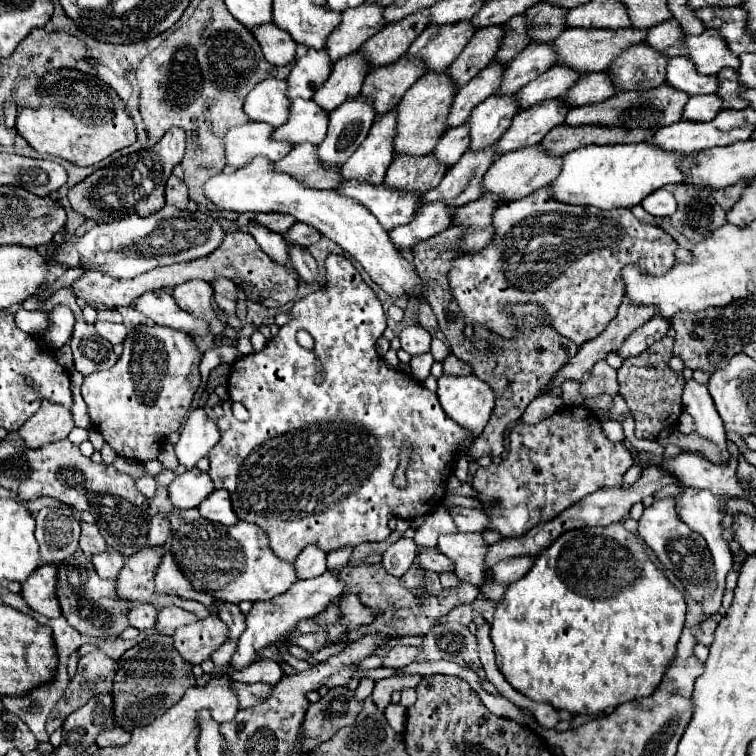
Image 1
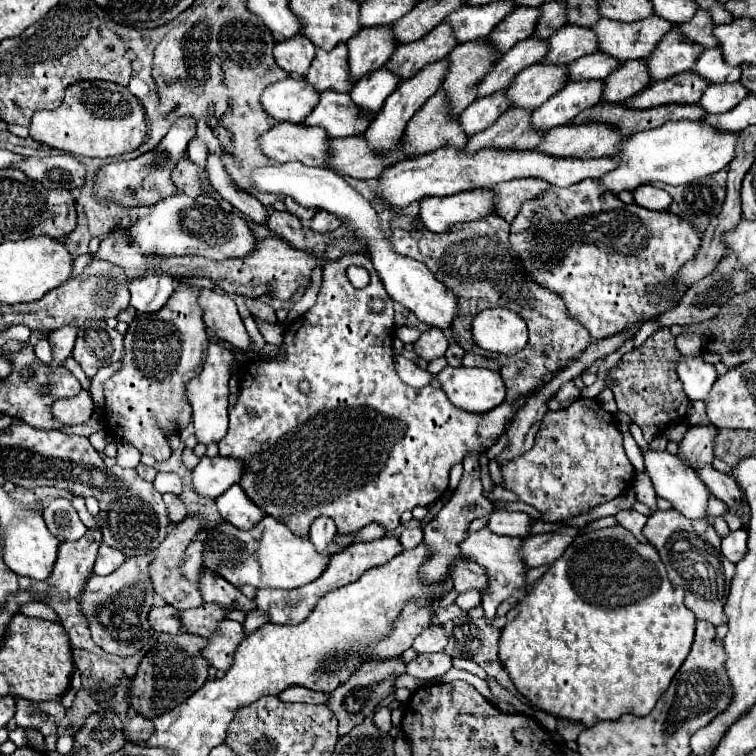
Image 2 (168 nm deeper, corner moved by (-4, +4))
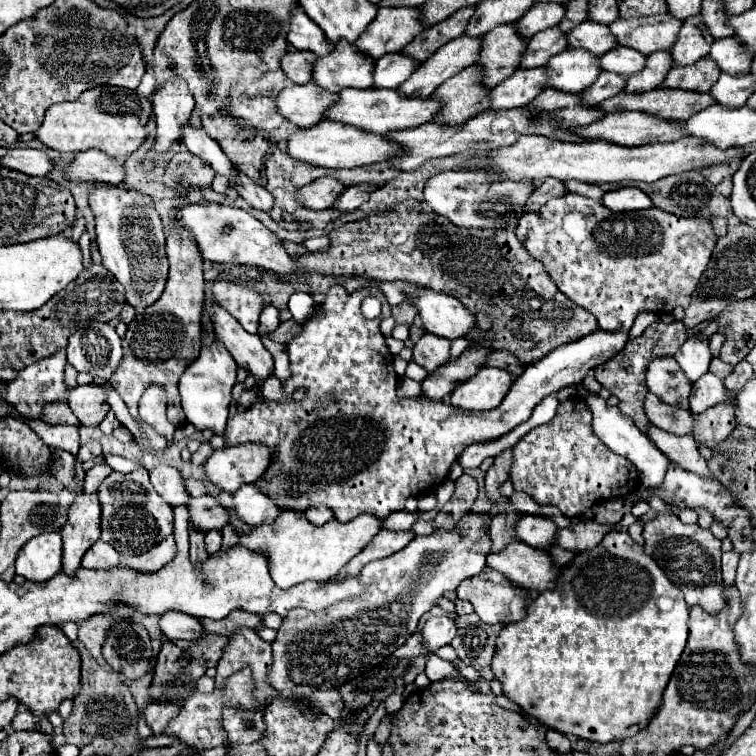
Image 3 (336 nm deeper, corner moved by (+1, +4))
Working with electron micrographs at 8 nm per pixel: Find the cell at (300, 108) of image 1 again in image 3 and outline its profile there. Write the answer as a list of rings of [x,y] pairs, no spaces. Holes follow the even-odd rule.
[[[345,88],[339,92],[339,102],[325,112],[327,120],[353,124],[361,130],[385,134],[389,130],[409,130],[413,126],[421,126],[425,122],[433,120],[433,114],[437,112],[437,102],[433,102],[433,96],[427,98],[411,98],[403,96],[397,90],[377,90],[377,88]]]

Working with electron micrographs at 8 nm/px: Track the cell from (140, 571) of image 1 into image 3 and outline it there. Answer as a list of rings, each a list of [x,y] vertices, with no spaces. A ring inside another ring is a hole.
[[[213,496],[191,498],[189,520],[193,522],[195,530],[199,530],[199,532],[221,530],[225,524],[229,524],[229,510],[225,506],[221,506]]]

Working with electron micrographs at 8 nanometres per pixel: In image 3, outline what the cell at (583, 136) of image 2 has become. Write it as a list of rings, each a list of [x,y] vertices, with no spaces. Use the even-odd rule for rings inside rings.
[[[607,114],[591,126],[577,128],[575,134],[587,140],[607,140],[619,146],[643,146],[645,142],[671,142],[681,138],[679,122],[661,122],[649,114]]]

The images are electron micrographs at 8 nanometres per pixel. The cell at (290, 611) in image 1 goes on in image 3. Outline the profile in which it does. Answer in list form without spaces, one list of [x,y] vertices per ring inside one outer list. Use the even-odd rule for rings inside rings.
[[[381,530],[367,546],[361,554],[357,554],[341,572],[337,578],[341,578],[343,574],[345,576],[357,576],[361,572],[361,568],[373,560],[379,560],[379,558],[385,558],[385,556],[391,556],[399,550],[403,550],[411,540],[415,538],[415,534],[411,530]]]

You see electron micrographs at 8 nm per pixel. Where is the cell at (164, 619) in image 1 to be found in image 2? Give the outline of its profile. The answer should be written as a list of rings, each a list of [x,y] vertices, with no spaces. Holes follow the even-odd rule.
[[[202,604],[192,610],[180,612],[180,624],[182,632],[196,634],[196,636],[210,636],[216,622],[220,622],[226,616],[226,610],[218,604]]]

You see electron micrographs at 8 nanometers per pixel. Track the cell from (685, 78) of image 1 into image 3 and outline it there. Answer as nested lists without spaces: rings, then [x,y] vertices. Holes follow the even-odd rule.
[[[733,36],[715,40],[709,56],[727,74],[747,74],[753,62],[753,54],[745,54],[745,50],[741,50],[741,42],[737,42]]]

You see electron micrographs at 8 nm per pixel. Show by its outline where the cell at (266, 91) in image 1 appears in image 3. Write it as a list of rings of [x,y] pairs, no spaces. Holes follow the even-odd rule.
[[[313,82],[289,84],[277,96],[277,108],[287,120],[305,128],[305,126],[315,126],[319,120],[323,120],[325,118],[323,110],[333,106],[337,98],[339,94],[321,90],[321,86],[313,86]]]

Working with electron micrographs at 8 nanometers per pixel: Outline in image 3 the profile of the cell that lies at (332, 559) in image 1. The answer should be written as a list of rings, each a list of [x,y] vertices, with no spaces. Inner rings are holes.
[[[407,510],[401,512],[393,512],[391,516],[385,518],[385,526],[383,528],[391,528],[391,530],[409,530],[409,526],[413,526],[419,518],[419,510],[415,510],[413,514]]]

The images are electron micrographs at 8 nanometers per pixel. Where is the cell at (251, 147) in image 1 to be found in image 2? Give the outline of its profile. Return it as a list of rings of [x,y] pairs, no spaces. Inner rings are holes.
[[[278,122],[258,138],[258,146],[272,162],[298,160],[306,166],[326,166],[328,136],[322,128]]]

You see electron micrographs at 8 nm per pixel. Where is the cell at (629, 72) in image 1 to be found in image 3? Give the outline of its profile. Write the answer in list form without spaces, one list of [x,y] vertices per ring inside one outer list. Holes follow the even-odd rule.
[[[697,14],[683,22],[679,40],[671,48],[671,56],[673,56],[675,64],[681,64],[681,66],[693,64],[709,54],[711,44],[713,44],[713,36],[707,34],[703,18],[701,18],[701,14]]]

